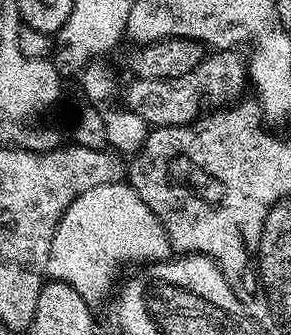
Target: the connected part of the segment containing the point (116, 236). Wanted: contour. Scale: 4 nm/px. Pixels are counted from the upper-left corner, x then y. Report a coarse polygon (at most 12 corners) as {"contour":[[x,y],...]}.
{"contour":[[126,182],[82,192],[47,276],[95,302],[163,227]]}

